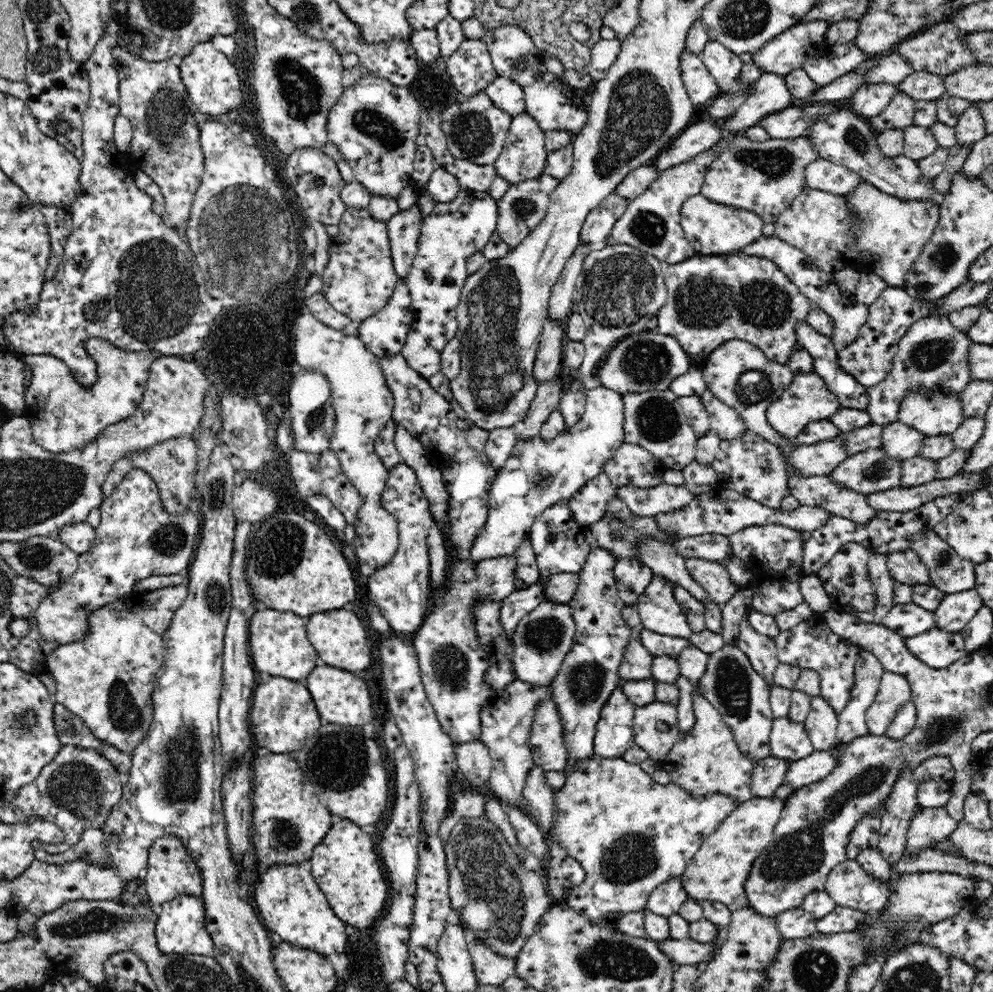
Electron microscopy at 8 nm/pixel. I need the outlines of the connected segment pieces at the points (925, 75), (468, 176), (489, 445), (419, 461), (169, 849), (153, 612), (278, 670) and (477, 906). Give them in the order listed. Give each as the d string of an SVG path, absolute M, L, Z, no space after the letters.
M913 71L900 82L898 91L908 95L912 101L936 101L946 97L946 83L940 75L926 71Z
M454 159L448 171L458 179L461 188L469 192L487 192L496 176L492 165L474 164L464 159Z
M513 426L489 431L484 453L494 469L503 468L506 460L513 456L518 438Z
M397 425L394 440L404 464L418 477L424 497L431 505L448 501L448 490L442 483L442 472L428 457L424 446L403 426Z
M164 834L156 838L149 848L147 870L141 877L146 886L148 901L150 905L164 904L174 900L176 896L189 894L190 896L201 896L203 879L200 869L187 853L182 841L171 834Z
M183 585L137 594L135 592L112 601L89 614L88 632L82 640L60 645L48 656L46 669L56 682L55 702L63 704L79 716L94 738L115 746L120 752L131 754L146 738L153 722L152 691L156 674L164 664L164 633L168 630L175 610L187 597Z
M264 609L255 611L249 624L250 652L254 668L270 674L270 677L301 681L308 678L317 665L319 656L312 643L306 638L307 617L292 612Z
M484 815L456 818L450 822L445 834L448 840L443 845L449 874L451 907L460 912L462 925L471 930L483 944L494 949L499 956L516 960L520 950L538 927L540 918L553 906L554 898L548 893L541 870L524 869L502 831Z

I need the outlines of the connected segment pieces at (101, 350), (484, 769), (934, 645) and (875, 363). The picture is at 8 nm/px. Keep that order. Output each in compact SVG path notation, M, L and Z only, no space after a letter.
M90 338L85 347L97 364L97 380L88 388L76 382L71 369L59 358L39 355L22 356L24 364L27 364L27 372L31 372L28 374L31 375L31 379L27 379L29 384L26 385L27 389L25 390L26 410L22 416L30 421L36 443L47 452L70 453L92 443L92 440L102 434L104 428L108 428L108 426L116 424L136 412L142 400L144 389L147 387L151 364L155 359L150 350L128 352L120 350L111 342L101 338Z
M473 740L457 745L455 759L462 784L467 785L468 788L474 790L476 786L484 786L484 784L488 782L491 775L493 760L490 756L489 750L482 741Z
M938 627L930 628L928 632L904 641L916 658L936 670L948 668L956 660L970 653L960 633L949 633Z
M888 287L869 305L869 315L860 328L856 340L838 351L838 364L860 384L871 387L887 378L894 364L900 339L914 322L928 315L928 309L920 300L910 296L902 288Z

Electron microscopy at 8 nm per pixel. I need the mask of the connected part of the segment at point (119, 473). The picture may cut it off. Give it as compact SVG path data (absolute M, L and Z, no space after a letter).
M178 436L162 443L156 444L153 448L142 453L135 453L128 459L121 459L115 463L108 474L103 485L103 498L107 498L122 483L125 475L128 475L133 468L144 470L158 485L161 503L164 504L164 511L170 515L178 515L188 508L196 506L197 490L194 477L197 474L197 444L191 437Z

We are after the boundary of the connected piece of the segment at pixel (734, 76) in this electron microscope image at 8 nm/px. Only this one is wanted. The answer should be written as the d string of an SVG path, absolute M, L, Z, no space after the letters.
M710 40L699 54L710 74L716 79L721 93L751 93L752 84L739 80L743 62L722 44Z

